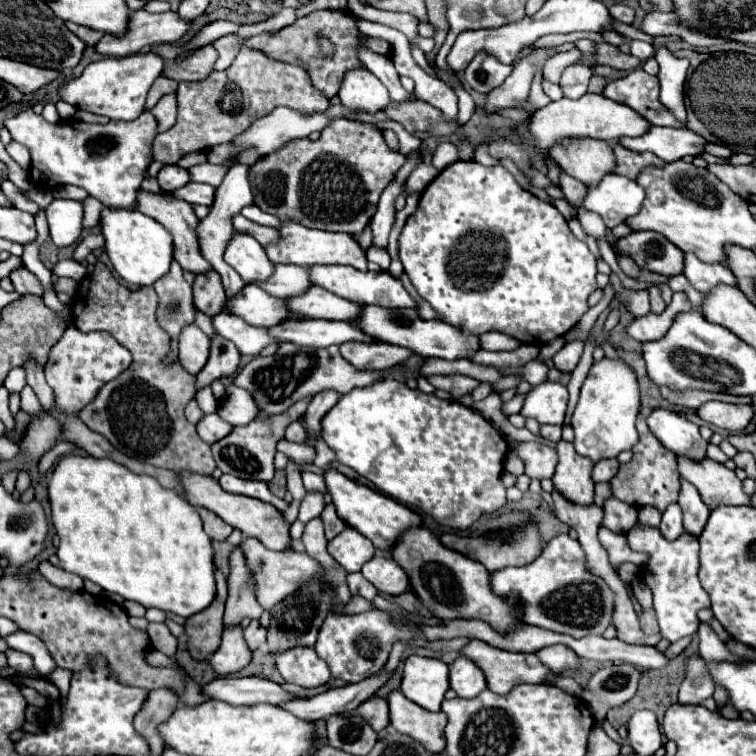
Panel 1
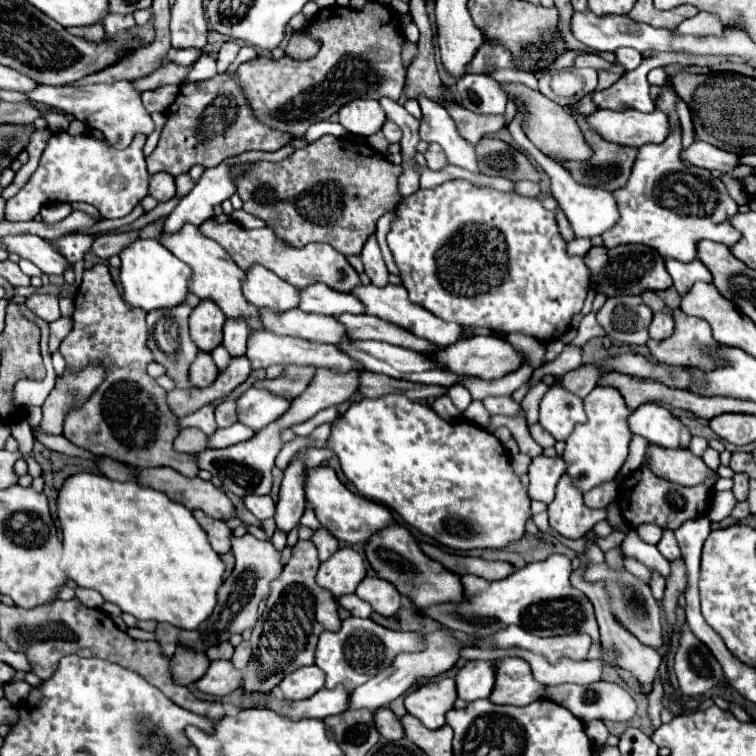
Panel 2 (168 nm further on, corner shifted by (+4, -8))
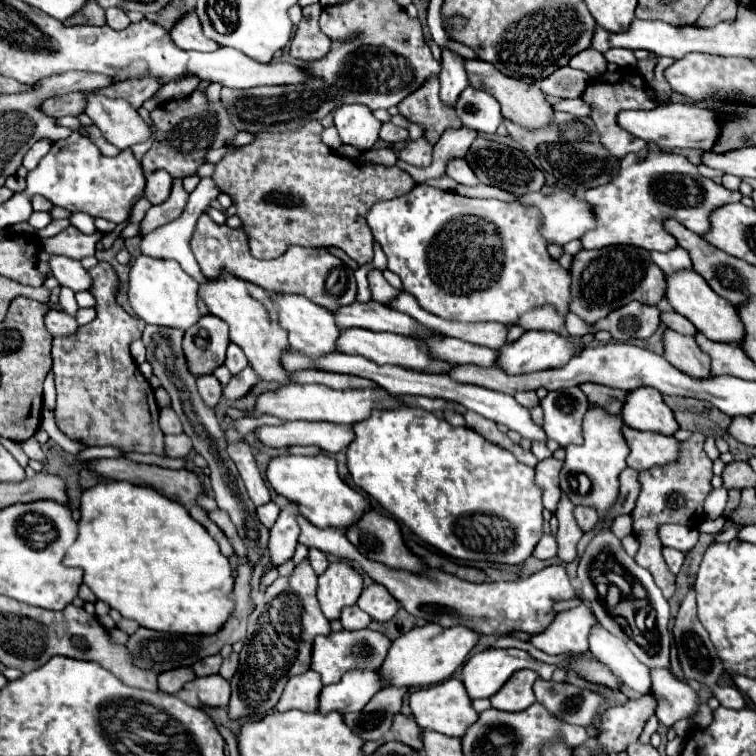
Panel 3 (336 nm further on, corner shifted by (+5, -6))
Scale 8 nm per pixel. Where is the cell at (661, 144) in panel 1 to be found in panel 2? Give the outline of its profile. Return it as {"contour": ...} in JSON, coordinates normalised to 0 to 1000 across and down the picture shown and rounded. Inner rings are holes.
{"contour":[[[918,185],[915,193],[905,196],[899,209],[905,214],[913,214],[913,217],[923,220],[923,222],[950,225],[955,230],[976,217],[976,206],[974,204],[966,204],[960,198],[950,198],[947,193],[939,193],[937,188],[929,188],[929,185]]]}

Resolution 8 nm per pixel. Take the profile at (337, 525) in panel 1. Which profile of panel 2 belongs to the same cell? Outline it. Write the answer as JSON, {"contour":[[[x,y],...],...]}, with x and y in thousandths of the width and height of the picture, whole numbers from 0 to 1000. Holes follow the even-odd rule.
{"contour":[[[423,696],[423,698],[415,704],[413,717],[415,717],[418,725],[421,725],[421,735],[423,735],[423,741],[437,738],[437,735],[447,728],[447,714],[444,714],[429,696]]]}

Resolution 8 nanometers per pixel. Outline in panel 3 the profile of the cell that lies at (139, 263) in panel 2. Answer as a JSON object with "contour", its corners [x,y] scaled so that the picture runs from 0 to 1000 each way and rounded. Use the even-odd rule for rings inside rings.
{"contour":[[[184,339],[173,349],[171,360],[171,399],[179,415],[194,429],[250,437],[263,426],[266,415],[261,407],[261,384],[263,376],[231,347],[231,344],[197,344],[194,339]]]}

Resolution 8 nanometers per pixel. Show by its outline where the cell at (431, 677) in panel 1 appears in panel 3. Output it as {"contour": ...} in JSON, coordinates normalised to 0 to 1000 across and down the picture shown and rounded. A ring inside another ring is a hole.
{"contour":[[[594,897],[594,899],[583,902],[583,905],[570,907],[570,910],[549,913],[541,921],[541,931],[544,931],[544,939],[546,939],[549,955],[560,966],[575,966],[575,968],[597,974],[597,976],[612,976],[615,968],[618,968],[618,963],[631,955],[634,942],[626,937],[623,929],[626,926],[620,923],[612,902],[604,899],[604,897]]]}

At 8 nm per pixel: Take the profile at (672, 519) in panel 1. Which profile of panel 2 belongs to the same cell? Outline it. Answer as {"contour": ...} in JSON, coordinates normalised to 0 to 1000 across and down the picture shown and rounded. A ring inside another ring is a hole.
{"contour":[[[886,698],[878,701],[876,714],[868,720],[868,725],[873,728],[873,733],[876,733],[881,741],[899,738],[899,725],[897,725],[897,717],[894,717],[894,712],[892,712],[892,701],[886,701]]]}

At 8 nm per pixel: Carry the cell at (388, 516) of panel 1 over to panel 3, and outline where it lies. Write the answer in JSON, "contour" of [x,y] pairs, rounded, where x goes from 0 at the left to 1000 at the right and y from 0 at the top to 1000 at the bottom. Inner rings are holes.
{"contour":[[[430,601],[364,603],[353,614],[353,635],[366,653],[377,656],[382,664],[390,664],[396,669],[396,677],[419,698],[430,698],[430,696],[459,698],[462,693],[472,690],[478,680],[488,672],[488,664],[448,632],[443,606]]]}

